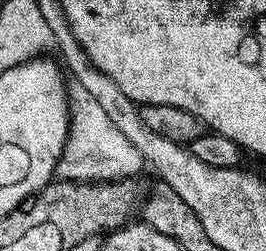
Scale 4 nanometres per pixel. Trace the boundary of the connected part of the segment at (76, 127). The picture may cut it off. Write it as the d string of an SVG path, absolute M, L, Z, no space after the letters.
M70 81L69 92L69 135L65 141L63 152L57 161L56 177L66 182L114 182L116 178L131 178L140 175L145 161L139 151L119 132L116 117L105 111L105 106L81 82Z

